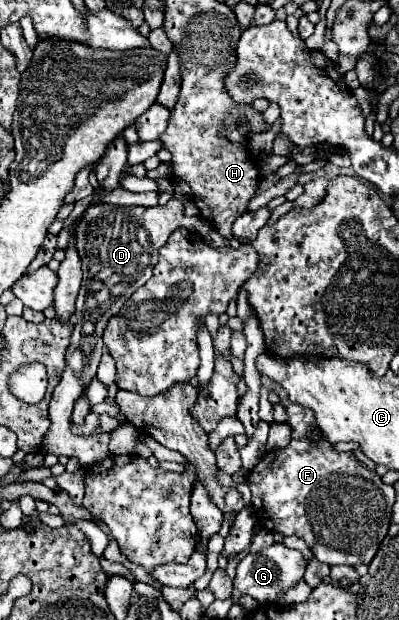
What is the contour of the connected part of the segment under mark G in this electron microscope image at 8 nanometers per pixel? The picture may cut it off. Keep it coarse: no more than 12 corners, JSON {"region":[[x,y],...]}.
{"region":[[283,543],[237,565],[233,601],[273,603],[303,579],[305,561]]}

